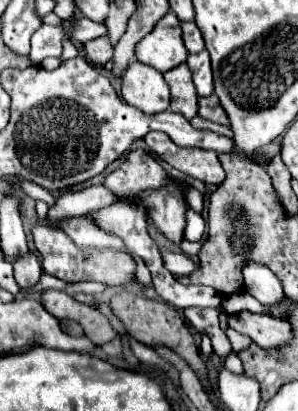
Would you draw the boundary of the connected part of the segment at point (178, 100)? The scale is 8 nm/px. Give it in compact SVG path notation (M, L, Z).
M179 64L163 74L165 82L171 88L171 112L183 114L191 120L197 114L197 92L191 80L191 70L187 64Z

